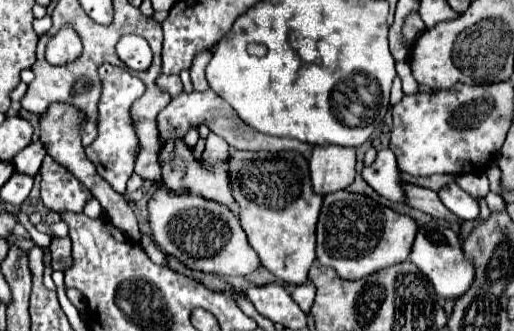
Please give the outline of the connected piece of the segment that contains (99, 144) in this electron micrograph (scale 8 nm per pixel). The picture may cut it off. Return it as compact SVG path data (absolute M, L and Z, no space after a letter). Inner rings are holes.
M102 64L98 68L102 80L102 96L98 104L98 138L86 148L86 156L94 162L98 174L112 184L118 194L126 192L126 182L134 172L134 162L140 150L140 142L134 130L134 122L130 118L130 106L136 98L144 94L144 84L140 78L122 70L120 66Z

